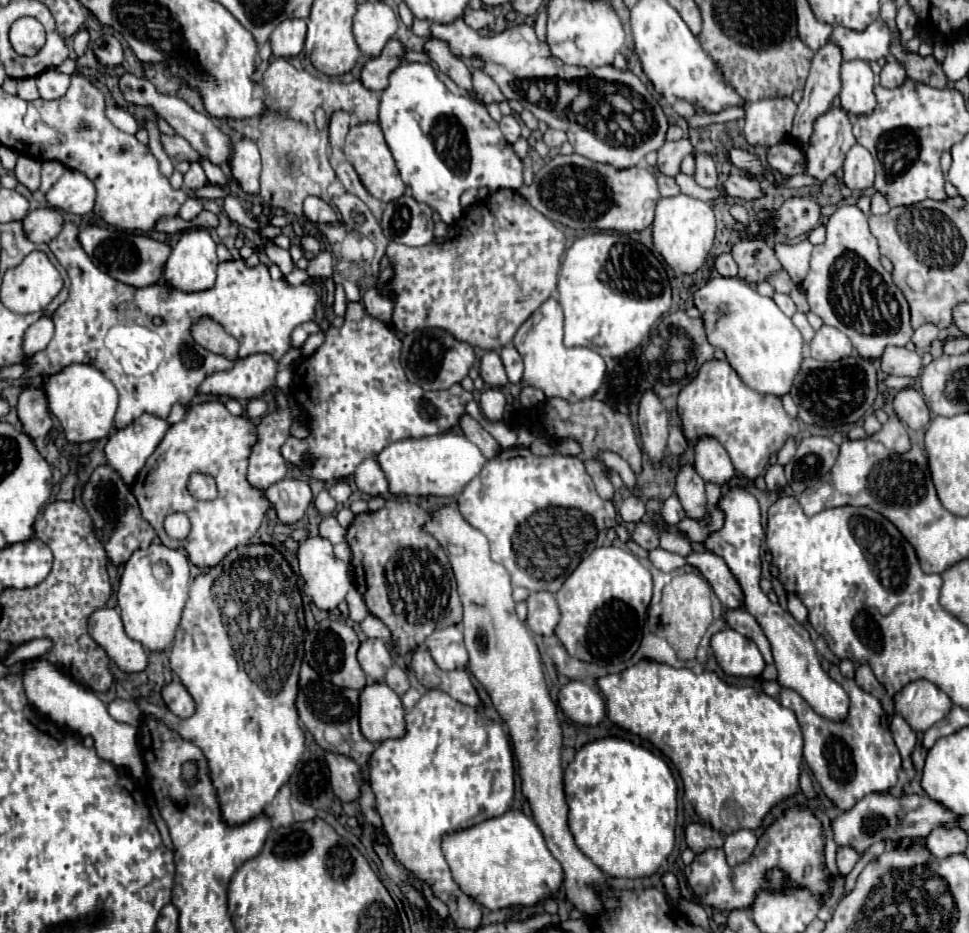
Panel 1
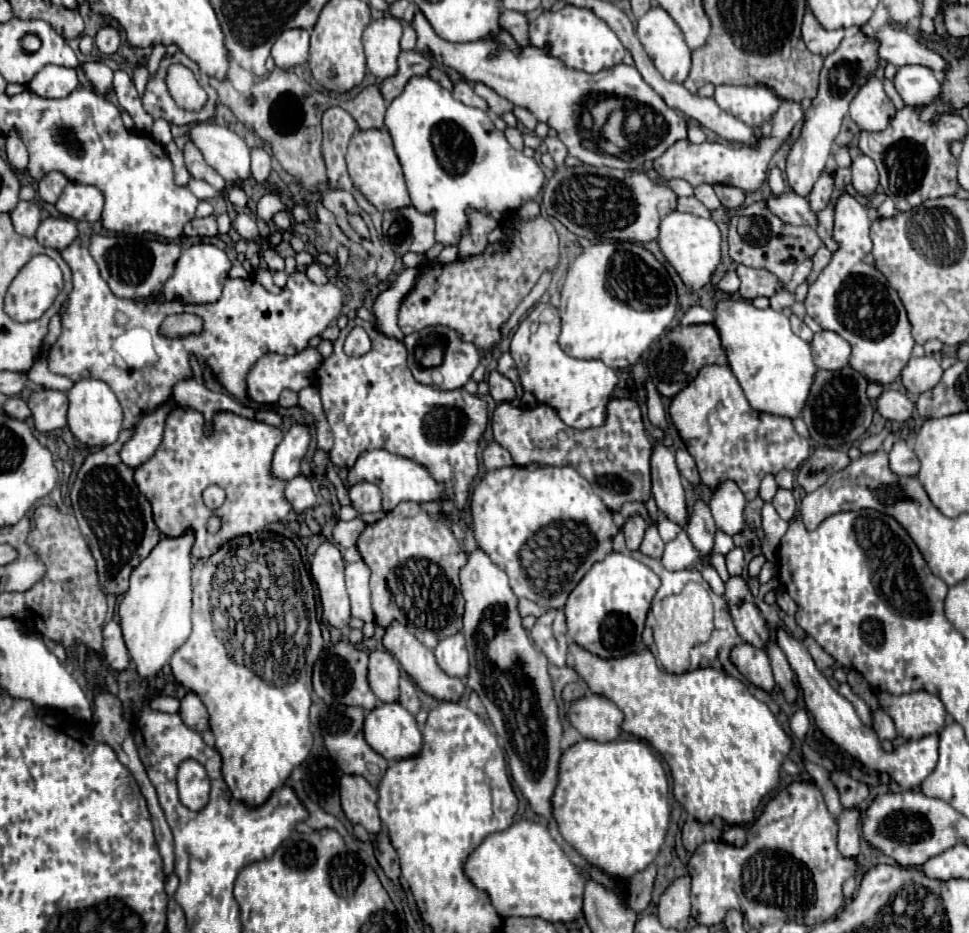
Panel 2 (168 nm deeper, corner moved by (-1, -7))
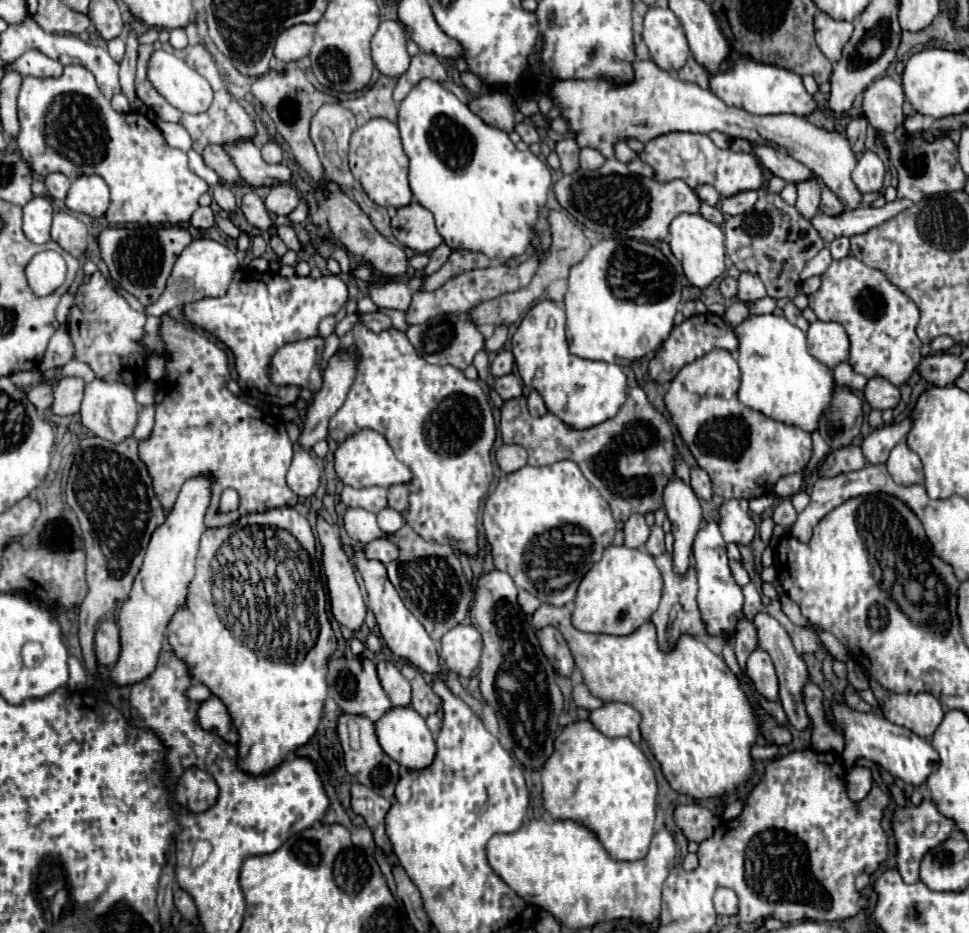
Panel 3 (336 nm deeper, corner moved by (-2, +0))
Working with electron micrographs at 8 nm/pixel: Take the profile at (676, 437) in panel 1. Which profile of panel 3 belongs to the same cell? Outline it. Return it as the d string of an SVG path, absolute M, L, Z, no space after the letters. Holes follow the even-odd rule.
M700 467L692 469L692 481L690 481L690 487L694 489L694 493L696 493L698 499L706 499L706 501L710 501L712 495L714 495L714 493L712 493L710 477L708 477L708 473L706 473L704 469L700 469Z

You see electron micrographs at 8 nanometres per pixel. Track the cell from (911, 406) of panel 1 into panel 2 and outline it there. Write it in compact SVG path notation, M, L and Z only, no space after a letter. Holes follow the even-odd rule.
M885 390L877 398L877 410L887 420L895 420L899 424L907 424L911 420L911 416L913 416L915 402L907 394L901 394L897 390Z

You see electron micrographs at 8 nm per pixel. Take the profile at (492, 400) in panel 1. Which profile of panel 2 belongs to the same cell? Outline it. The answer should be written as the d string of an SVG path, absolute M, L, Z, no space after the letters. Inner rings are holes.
M611 400L607 404L605 424L587 430L567 426L547 404L521 410L513 408L509 402L501 402L493 412L491 426L495 440L509 450L515 464L527 466L539 462L541 466L573 466L587 478L593 492L609 510L617 512L623 502L645 502L651 498L649 456L653 448L641 422L639 406L633 400Z

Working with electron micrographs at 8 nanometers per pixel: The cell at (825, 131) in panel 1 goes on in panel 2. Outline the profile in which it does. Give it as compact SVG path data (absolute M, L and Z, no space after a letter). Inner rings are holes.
M829 164L823 170L823 176L819 176L819 180L815 182L813 190L807 196L813 212L819 212L819 210L823 210L827 206L831 190L833 190L833 178L835 178L835 168L833 168L833 164Z

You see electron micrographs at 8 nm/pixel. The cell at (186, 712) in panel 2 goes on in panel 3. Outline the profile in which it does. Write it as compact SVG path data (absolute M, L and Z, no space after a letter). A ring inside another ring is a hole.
M214 695L200 705L200 709L198 709L198 723L206 731L212 731L212 733L218 733L218 729L220 729L220 737L224 737L228 731L234 729L232 717L230 717L226 705Z

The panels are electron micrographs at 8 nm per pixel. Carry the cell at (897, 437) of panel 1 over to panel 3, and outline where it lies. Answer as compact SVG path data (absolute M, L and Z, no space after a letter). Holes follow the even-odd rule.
M900 441L890 451L886 469L898 485L922 485L924 483L922 461L912 449L908 449L908 445L904 441Z

